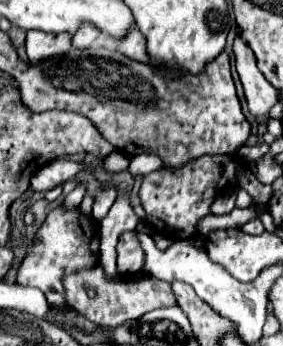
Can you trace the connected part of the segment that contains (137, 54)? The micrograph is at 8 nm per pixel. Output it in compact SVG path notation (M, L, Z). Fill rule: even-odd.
M132 26L132 30L128 34L124 34L124 36L126 38L118 40L118 50L124 52L132 60L146 62L148 60L148 54L146 54L146 38L140 34L140 30L136 26Z

